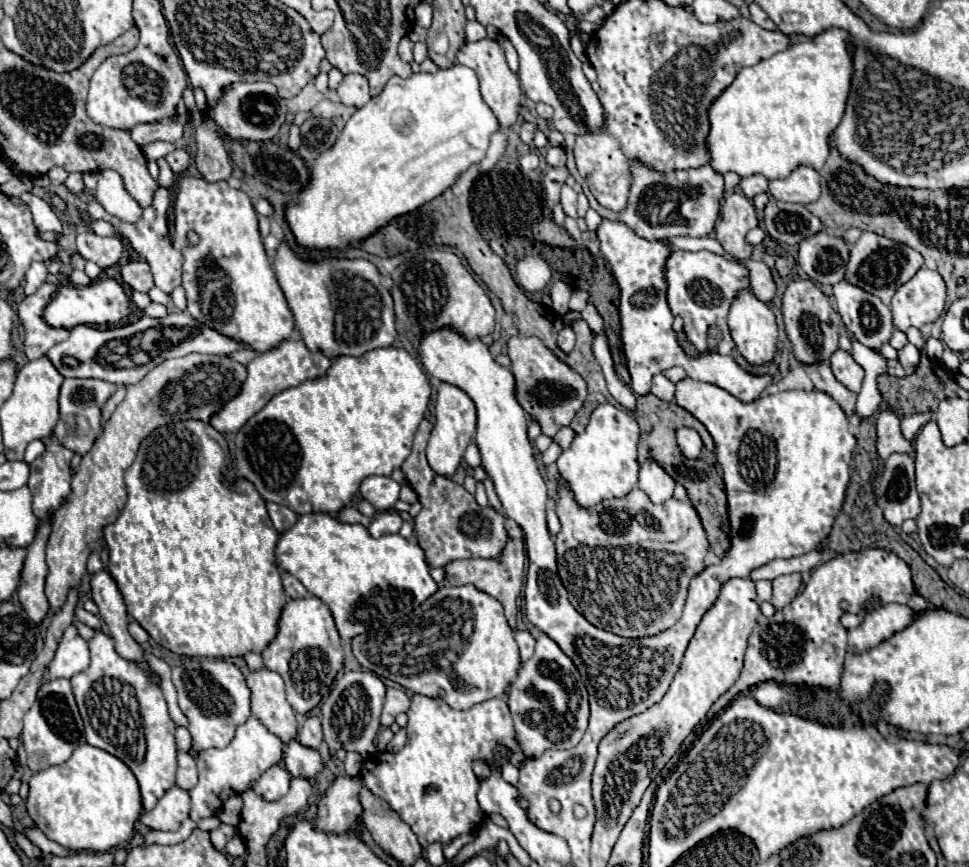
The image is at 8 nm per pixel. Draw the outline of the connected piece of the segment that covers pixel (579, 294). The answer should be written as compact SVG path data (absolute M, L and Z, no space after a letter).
M574 289L569 302L571 311L582 312L588 303L589 294L585 290Z

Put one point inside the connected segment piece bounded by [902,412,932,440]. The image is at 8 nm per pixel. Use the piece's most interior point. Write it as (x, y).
(911, 425)

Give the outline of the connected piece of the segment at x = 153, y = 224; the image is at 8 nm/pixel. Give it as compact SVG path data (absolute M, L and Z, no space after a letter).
M158 188L158 190L154 192L152 204L144 208L142 218L140 218L136 224L124 224L124 222L120 222L120 220L116 220L114 216L108 214L96 199L88 203L88 212L93 218L110 222L118 232L122 232L122 234L130 240L132 248L134 248L140 256L146 258L146 262L150 264L155 285L163 291L164 286L170 288L170 284L164 284L164 280L176 278L176 286L180 284L180 268L182 268L180 252L172 248L170 238L168 238L168 226L166 226L166 210L168 210L168 206L170 206L170 194L168 194L168 190L166 190L166 188Z

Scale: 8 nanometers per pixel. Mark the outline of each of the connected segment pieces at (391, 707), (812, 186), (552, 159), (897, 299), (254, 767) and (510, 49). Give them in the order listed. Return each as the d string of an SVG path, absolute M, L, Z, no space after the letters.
M388 688L388 690L386 690L384 708L382 708L382 716L380 716L382 726L384 726L384 728L388 728L400 712L408 712L408 706L410 706L410 698L406 696L406 692L404 692L404 690Z
M798 166L784 180L770 180L768 190L776 200L810 204L820 196L820 176L810 166Z
M548 148L548 154L546 154L546 162L550 166L564 166L566 164L566 154L562 148Z
M920 268L912 280L908 280L904 286L900 286L892 298L892 314L894 314L894 324L900 330L906 330L910 326L922 328L928 322L934 322L940 318L942 310L946 304L946 284L940 274L928 268Z
M250 716L248 722L236 730L236 738L226 748L222 750L208 748L196 756L199 780L198 786L190 790L190 800L192 800L190 818L198 820L198 818L214 816L228 796L248 790L250 784L264 770L278 764L280 760L282 760L282 740L270 730L266 730L266 726L258 718Z
M504 38L504 40L500 41L500 45L504 49L506 60L510 69L514 73L517 73L519 68L519 60L518 60L518 54L514 46L511 44L511 42L507 38Z

